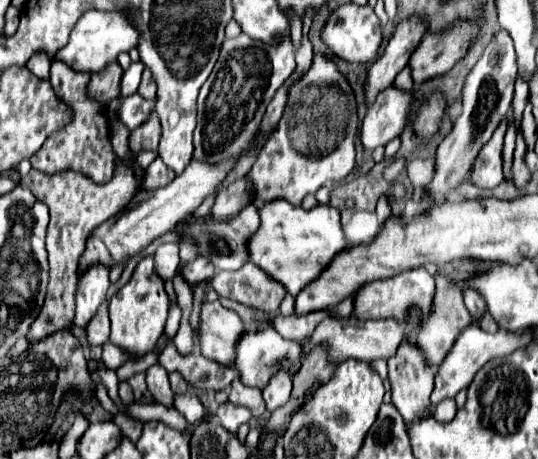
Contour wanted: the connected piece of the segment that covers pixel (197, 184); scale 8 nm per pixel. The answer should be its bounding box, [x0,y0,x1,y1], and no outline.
[78,159,236,273]

